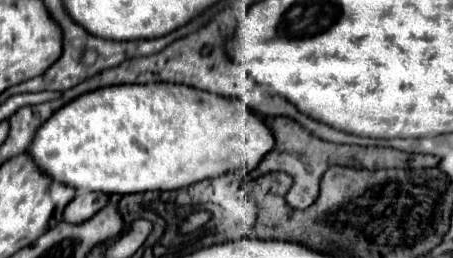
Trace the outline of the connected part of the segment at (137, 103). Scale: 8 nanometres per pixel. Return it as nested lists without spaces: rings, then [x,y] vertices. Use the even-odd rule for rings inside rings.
[[[127,84],[107,86],[81,94],[59,108],[37,132],[29,154],[53,180],[75,190],[99,190],[105,194],[135,194],[147,190],[177,190],[205,178],[217,178],[233,170],[253,172],[275,148],[275,136],[257,112],[241,100],[189,88],[185,84]]]

